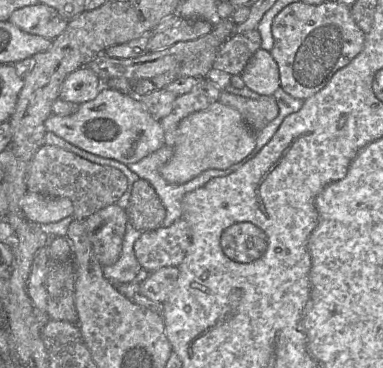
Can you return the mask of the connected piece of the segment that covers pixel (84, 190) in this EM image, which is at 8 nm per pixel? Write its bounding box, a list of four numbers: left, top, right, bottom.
[27,144,127,221]

